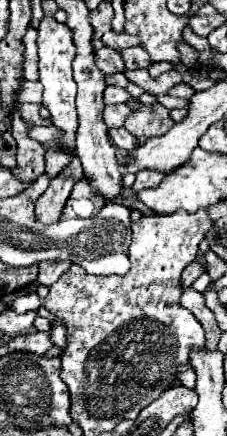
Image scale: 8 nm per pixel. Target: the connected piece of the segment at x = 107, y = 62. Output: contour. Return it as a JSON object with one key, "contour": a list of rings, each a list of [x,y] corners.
{"contour":[[[110,47],[96,51],[96,61],[98,61],[96,65],[100,67],[100,71],[104,71],[106,75],[112,75],[112,73],[118,73],[124,69],[124,61],[122,61],[120,51],[110,49]]]}

